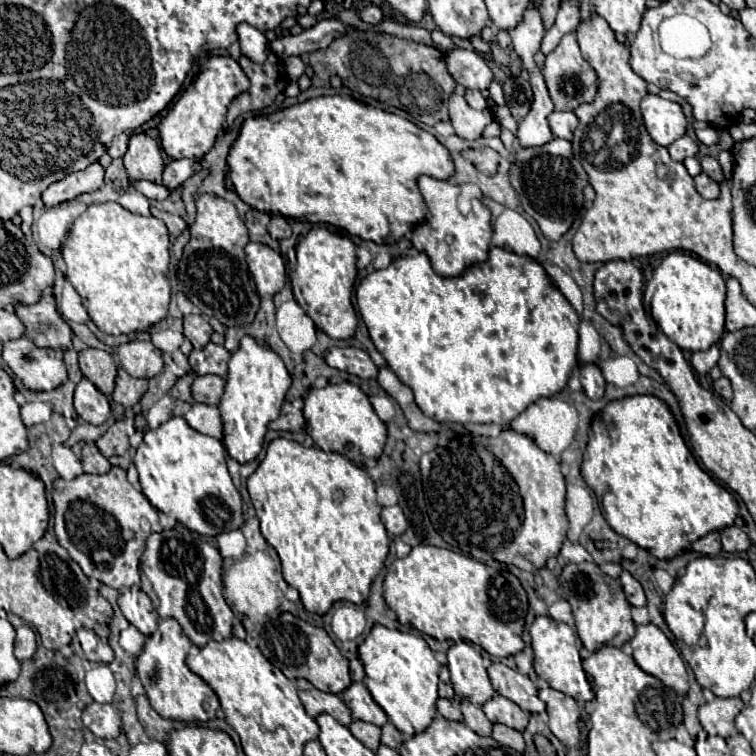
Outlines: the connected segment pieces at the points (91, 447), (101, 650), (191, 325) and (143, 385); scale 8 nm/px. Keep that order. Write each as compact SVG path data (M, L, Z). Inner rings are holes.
M85 443L83 455L81 455L81 463L83 463L83 471L85 473L103 475L103 473L107 473L111 469L111 463L99 453L95 443Z
M99 641L97 647L93 651L89 651L89 653L83 653L83 651L77 651L77 653L81 653L85 659L95 661L95 663L111 663L113 657L115 657L113 655L113 649L109 647L107 641Z
M185 315L183 327L185 327L185 337L193 343L195 349L203 349L213 333L213 327L201 315Z
M119 369L117 375L117 385L113 391L113 401L123 405L125 409L131 409L133 405L139 403L139 399L147 391L147 381L145 379L135 379L131 377L125 369Z

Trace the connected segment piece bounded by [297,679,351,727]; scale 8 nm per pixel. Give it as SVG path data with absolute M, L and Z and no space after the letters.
M297 679L297 689L307 715L317 717L321 713L329 713L333 719L337 719L345 727L351 725L351 709L341 701L339 695L323 693L315 689L307 679Z

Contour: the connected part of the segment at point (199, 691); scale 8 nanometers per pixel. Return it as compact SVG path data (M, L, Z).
M165 619L159 623L159 629L147 637L141 653L137 655L135 669L137 669L139 681L145 687L145 695L151 707L161 717L171 721L205 723L217 717L217 711L221 705L215 691L187 667L185 657L189 653L189 647L191 647L191 641L183 633L181 625L175 619Z

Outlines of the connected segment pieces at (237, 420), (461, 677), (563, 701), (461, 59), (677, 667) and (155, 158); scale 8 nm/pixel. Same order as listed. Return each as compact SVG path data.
M243 337L239 349L229 359L227 385L219 405L223 419L223 445L229 457L239 465L249 463L259 455L267 425L279 417L289 385L291 375L287 373L281 357L269 349L263 349L255 339Z
M467 641L455 643L447 651L447 667L451 671L451 683L459 697L469 699L471 703L483 705L495 695L487 671L483 667L481 653Z
M545 687L539 691L539 699L545 701L549 713L549 729L565 747L577 747L579 743L579 717L581 709L577 701L557 689Z
M463 47L453 49L447 55L447 67L451 77L467 89L483 91L493 81L489 65L481 59L481 55L475 49L463 49Z
M653 623L637 627L635 637L629 641L637 665L667 683L677 693L687 693L687 671L679 651L667 635Z
M131 135L129 149L123 155L123 163L129 179L147 179L153 183L161 183L163 159L157 141L153 141L149 135Z

